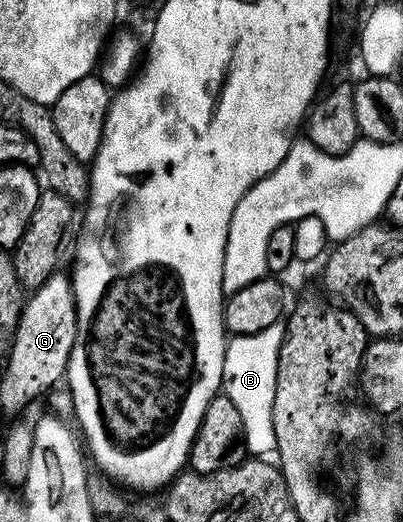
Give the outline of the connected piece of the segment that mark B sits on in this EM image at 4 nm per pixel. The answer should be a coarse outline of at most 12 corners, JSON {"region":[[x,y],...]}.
{"region":[[285,322],[228,339],[223,393],[249,454],[278,449],[277,353]]}

